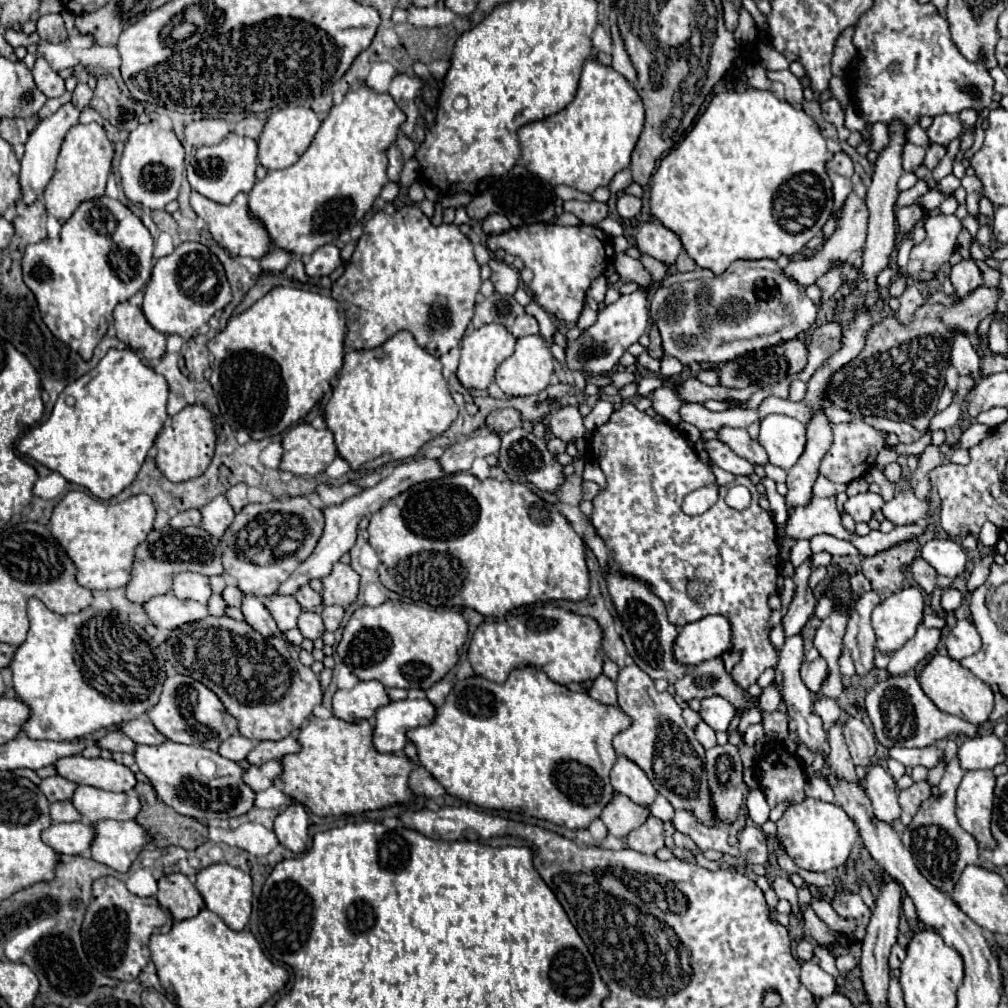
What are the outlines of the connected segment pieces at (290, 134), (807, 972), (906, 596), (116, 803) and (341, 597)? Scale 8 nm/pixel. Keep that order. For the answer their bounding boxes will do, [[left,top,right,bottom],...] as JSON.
[[258,107,320,169],[800,961,836,999],[872,587,924,653],[72,785,140,823],[322,563,360,607]]

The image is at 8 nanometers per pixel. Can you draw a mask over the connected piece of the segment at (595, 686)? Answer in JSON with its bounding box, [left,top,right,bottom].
[588,675,616,705]

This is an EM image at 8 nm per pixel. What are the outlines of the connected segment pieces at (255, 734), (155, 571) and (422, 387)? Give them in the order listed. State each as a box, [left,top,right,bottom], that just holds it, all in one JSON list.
[[164,615,323,741],[126,527,222,603],[324,331,458,471]]

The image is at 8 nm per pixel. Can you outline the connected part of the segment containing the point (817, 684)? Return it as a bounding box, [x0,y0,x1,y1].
[802,657,828,693]

